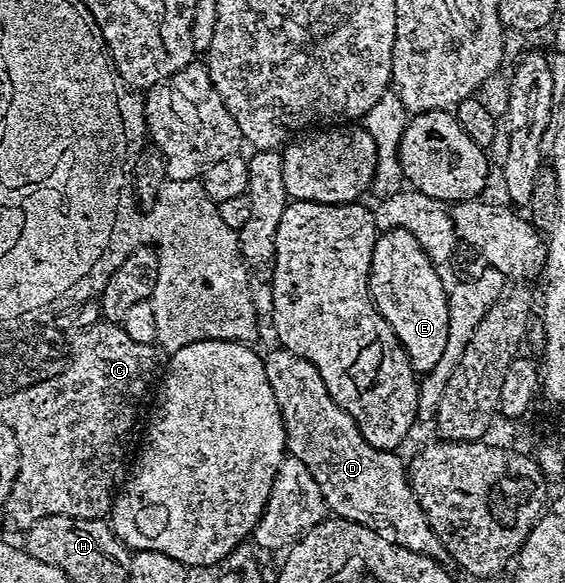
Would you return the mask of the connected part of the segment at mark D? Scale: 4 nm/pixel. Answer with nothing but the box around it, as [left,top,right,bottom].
[263,350,437,546]

